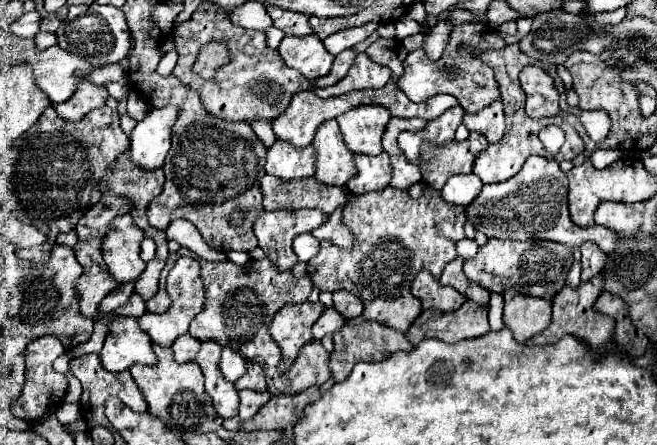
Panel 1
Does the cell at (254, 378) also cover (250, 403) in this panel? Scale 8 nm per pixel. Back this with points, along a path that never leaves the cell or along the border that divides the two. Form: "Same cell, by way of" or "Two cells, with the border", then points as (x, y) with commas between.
Two cells, with the border (238, 391), (249, 389), (255, 390), (255, 392), (267, 392)

